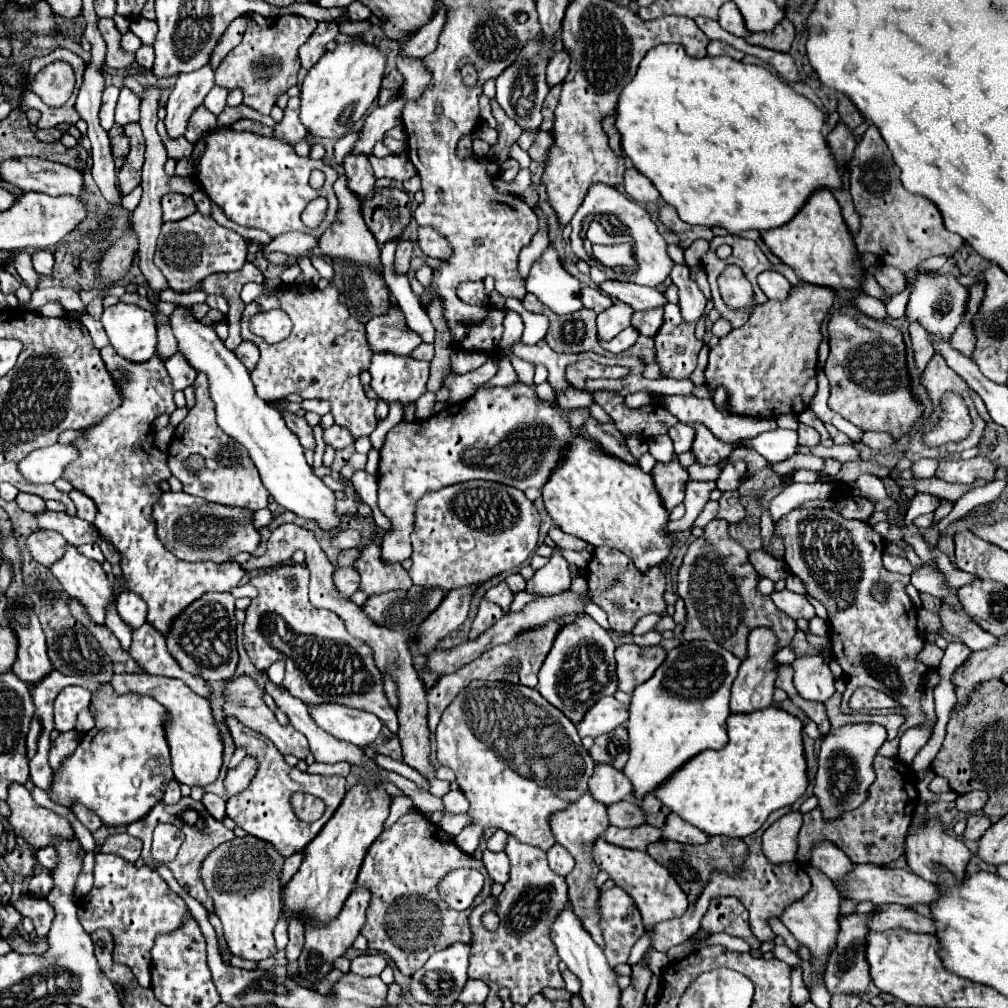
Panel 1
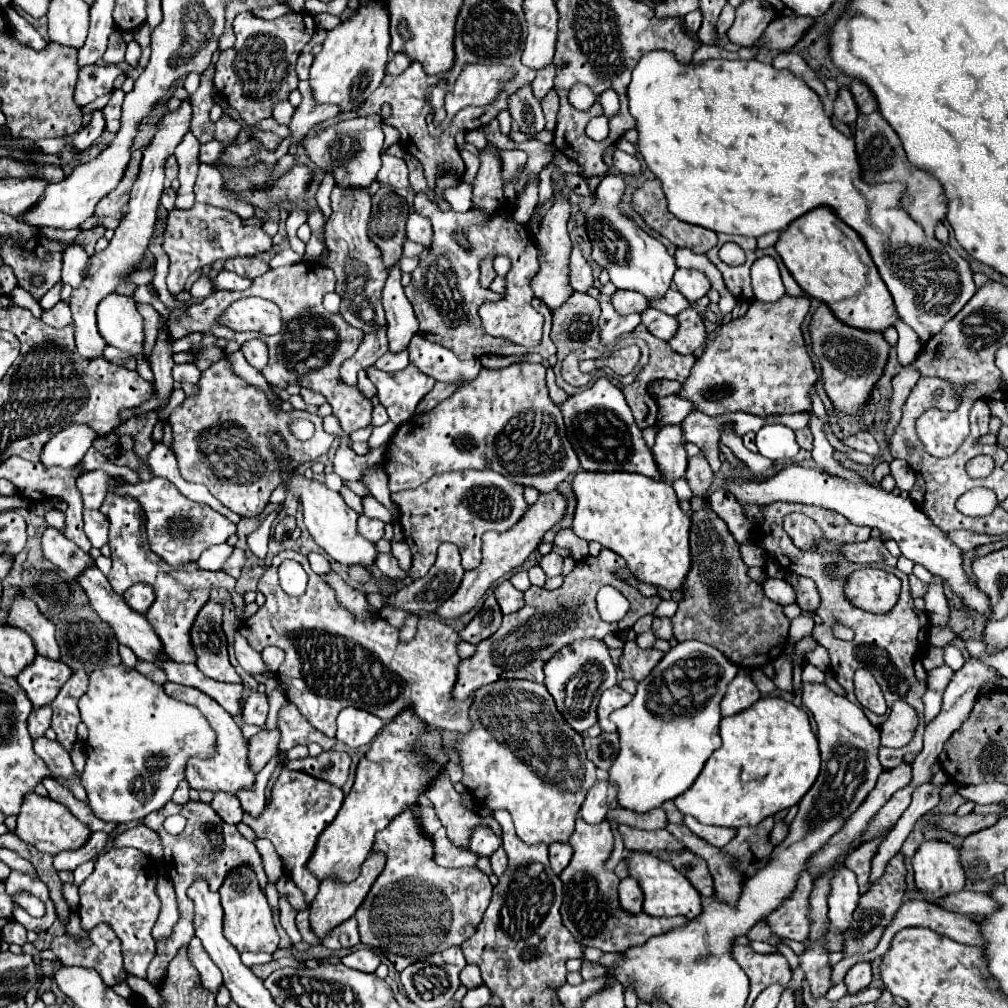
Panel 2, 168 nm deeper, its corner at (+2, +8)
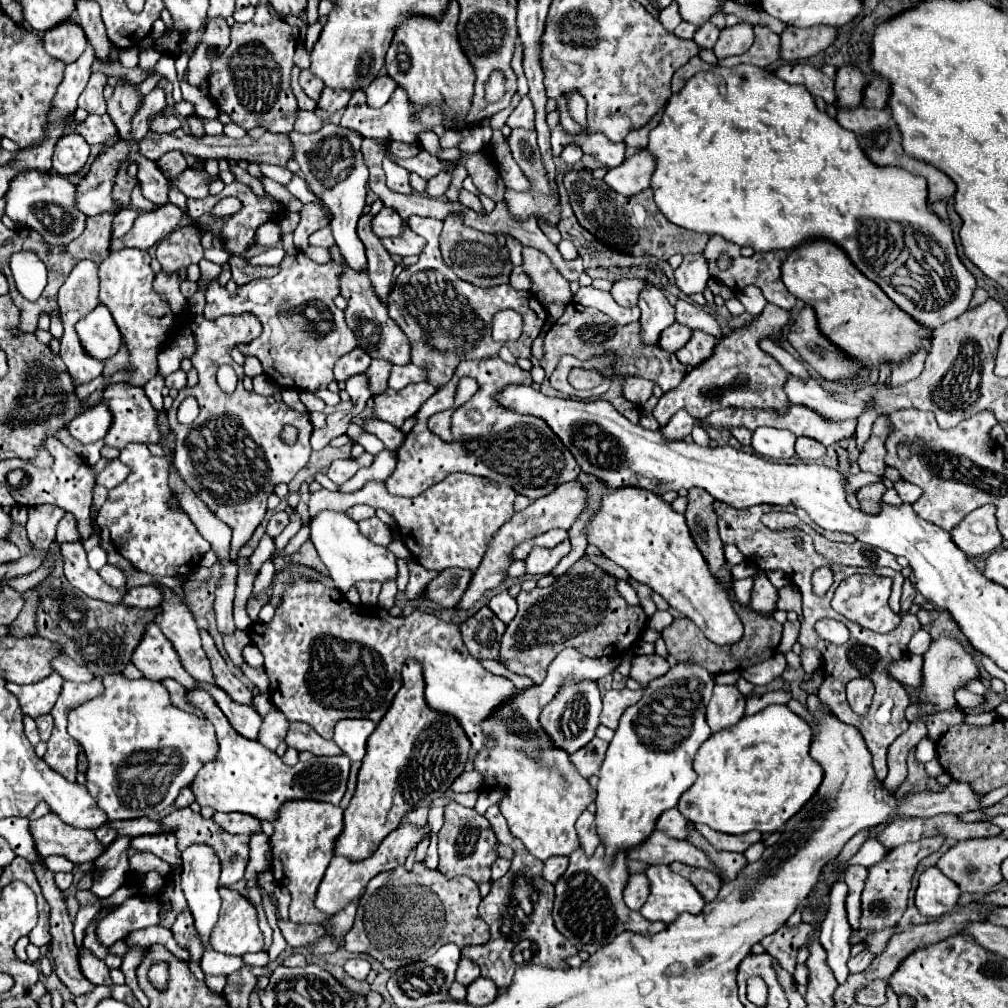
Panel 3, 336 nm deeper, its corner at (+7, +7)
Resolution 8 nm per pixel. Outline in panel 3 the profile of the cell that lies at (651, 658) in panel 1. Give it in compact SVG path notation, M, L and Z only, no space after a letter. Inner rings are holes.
M638 655L632 659L632 671L630 677L636 679L642 687L656 675L662 675L668 671L668 661L662 659L660 655Z

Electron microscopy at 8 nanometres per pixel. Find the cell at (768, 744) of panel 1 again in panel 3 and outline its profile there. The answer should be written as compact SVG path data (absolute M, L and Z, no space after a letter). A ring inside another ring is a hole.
M768 705L756 715L742 717L736 725L716 731L706 743L702 743L694 757L698 779L680 797L678 811L692 823L704 823L730 835L740 835L752 829L760 833L772 833L780 829L794 813L802 809L802 805L822 783L822 767L808 753L810 741L812 727L786 705Z

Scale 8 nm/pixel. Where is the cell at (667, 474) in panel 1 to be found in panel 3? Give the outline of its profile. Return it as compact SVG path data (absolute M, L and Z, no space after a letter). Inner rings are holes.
M678 411L664 427L660 427L660 433L668 441L682 441L686 435L690 435L694 425L696 425L696 419L688 415L688 411Z

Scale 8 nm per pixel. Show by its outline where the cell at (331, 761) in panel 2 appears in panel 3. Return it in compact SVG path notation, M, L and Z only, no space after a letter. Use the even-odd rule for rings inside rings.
M188 691L186 699L190 705L200 709L206 715L206 719L216 727L216 737L220 745L218 759L214 763L206 763L190 785L200 807L208 805L216 811L238 811L248 813L256 819L272 821L280 805L288 799L316 799L334 805L340 803L346 791L350 771L350 759L346 755L312 757L310 761L298 761L294 767L288 767L276 753L268 751L258 741L244 739L240 733L236 733L228 719L222 715L216 701L206 691Z

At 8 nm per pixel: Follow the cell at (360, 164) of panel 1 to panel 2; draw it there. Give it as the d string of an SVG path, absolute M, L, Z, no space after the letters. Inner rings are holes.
M335 186L331 194L331 216L325 226L325 244L329 248L327 266L337 276L337 294L341 296L341 316L365 334L381 330L385 326L385 312L381 306L381 290L385 286L387 268L381 260L379 248L367 236L367 224L371 214L371 198L367 190L349 190Z

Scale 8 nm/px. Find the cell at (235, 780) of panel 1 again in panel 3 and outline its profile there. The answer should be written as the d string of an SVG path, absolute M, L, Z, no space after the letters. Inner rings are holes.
M270 711L264 721L262 721L262 727L260 727L260 733L258 733L258 741L270 749L270 751L276 751L276 747L282 743L284 735L288 731L288 719L284 715L280 715L280 711Z

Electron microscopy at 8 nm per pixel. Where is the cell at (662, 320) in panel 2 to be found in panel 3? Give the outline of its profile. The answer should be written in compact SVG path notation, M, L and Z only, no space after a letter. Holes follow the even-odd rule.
M672 323L670 327L666 327L662 333L660 333L660 341L658 345L666 351L678 351L686 341L690 339L690 329L680 325L680 323Z

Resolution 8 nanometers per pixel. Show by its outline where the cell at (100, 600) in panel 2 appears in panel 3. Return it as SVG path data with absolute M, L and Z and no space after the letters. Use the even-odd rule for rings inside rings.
M154 623L146 625L144 635L132 653L132 663L142 671L144 677L152 681L170 677L184 685L188 691L194 689L194 679L184 671L174 647Z

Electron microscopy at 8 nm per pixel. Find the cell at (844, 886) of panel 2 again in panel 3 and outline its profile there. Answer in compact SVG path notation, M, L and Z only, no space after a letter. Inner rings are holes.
M844 881L832 887L830 903L822 921L822 935L820 935L820 943L828 953L826 961L840 985L848 977L846 961L850 957L850 935L852 935L852 927L848 923L846 907L844 907L846 895L848 895L848 885Z

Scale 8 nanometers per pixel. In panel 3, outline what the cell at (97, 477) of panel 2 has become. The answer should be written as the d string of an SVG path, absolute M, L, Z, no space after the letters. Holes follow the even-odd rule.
M114 459L114 461L108 463L108 467L106 467L104 471L98 473L96 485L102 485L102 487L106 487L106 489L112 489L112 487L116 487L118 483L122 483L124 477L128 477L128 467L126 467L124 463L120 463L118 459Z

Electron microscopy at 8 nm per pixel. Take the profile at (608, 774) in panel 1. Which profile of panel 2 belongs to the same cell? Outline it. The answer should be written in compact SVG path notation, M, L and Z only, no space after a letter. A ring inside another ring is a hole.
M607 780L605 782L595 782L593 788L589 790L589 796L585 798L581 806L581 818L589 824L599 824L607 818L609 804L615 800L617 788L613 788Z

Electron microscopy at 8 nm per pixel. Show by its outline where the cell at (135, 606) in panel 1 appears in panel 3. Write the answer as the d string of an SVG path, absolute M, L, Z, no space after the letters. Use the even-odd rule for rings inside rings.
M154 585L132 587L124 595L124 603L128 607L138 607L138 609L154 609L160 605L160 601L162 601L162 595Z

